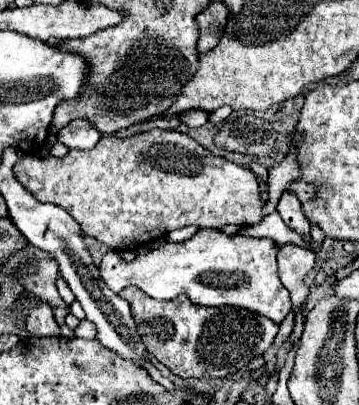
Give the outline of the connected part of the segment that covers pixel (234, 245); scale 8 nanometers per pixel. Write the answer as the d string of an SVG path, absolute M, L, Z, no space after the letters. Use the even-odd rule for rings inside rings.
M201 228L185 242L167 242L131 262L121 252L109 250L101 260L99 276L115 294L127 286L137 286L157 300L173 300L185 294L201 306L239 306L279 324L291 310L291 298L277 276L277 252L279 246L269 238L227 236L219 230Z

